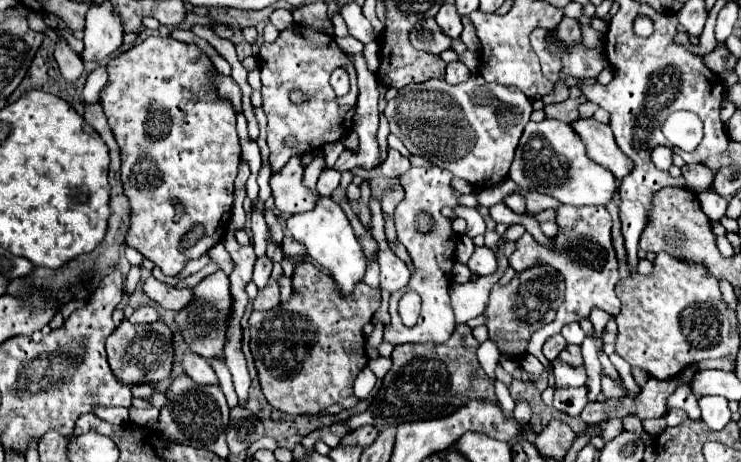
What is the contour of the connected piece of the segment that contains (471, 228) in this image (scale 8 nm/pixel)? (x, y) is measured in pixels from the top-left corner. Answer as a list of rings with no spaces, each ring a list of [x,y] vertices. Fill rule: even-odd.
[[[459,206],[456,209],[445,207],[442,213],[448,217],[461,217],[467,222],[467,236],[474,238],[483,235],[486,231],[486,224],[482,216],[475,208]]]

